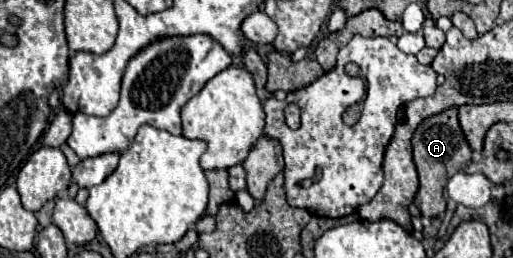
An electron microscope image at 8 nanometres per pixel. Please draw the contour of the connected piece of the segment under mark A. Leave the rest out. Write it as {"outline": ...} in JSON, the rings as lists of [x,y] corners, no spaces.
{"outline":[[[447,109],[443,113],[431,115],[421,121],[421,125],[413,133],[413,161],[419,173],[419,191],[415,195],[415,205],[419,207],[423,217],[441,217],[445,213],[445,197],[443,189],[451,173],[461,171],[471,161],[471,147],[461,131],[457,109]]]}

